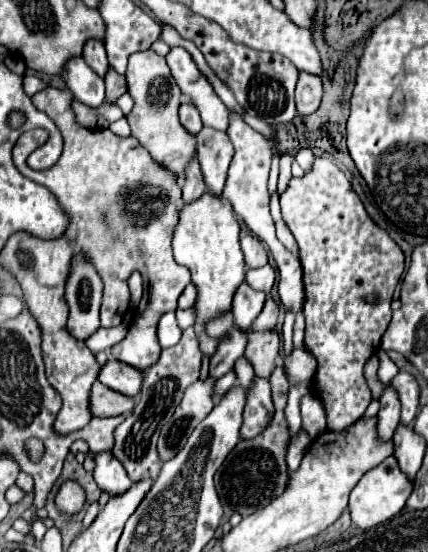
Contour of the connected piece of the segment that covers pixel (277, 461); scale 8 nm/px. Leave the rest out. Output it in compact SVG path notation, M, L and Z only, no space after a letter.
M279 354L279 360L275 360L277 368L271 374L271 390L273 390L273 402L275 402L275 416L271 418L271 424L265 428L263 434L259 434L255 440L241 440L223 466L215 474L215 486L219 492L219 498L229 504L233 512L239 512L241 516L253 514L257 508L271 502L271 498L277 498L285 486L287 486L287 446L289 446L289 428L285 420L285 406L287 406L287 390L289 380L283 366L285 356Z

